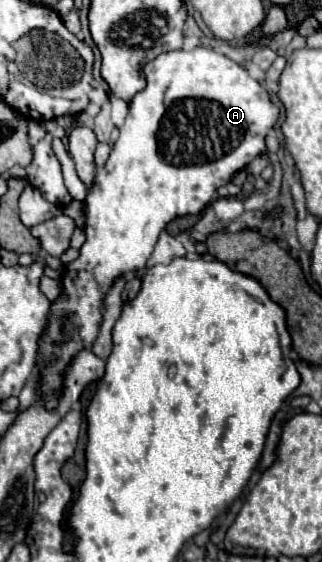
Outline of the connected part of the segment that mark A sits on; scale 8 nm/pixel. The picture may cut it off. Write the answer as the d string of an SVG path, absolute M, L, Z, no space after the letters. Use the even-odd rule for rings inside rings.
M183 45L180 50L164 52L164 54L156 56L154 60L150 60L150 62L144 66L144 72L146 72L146 82L148 82L148 84L146 84L146 88L144 88L142 92L138 92L138 94L132 98L132 102L130 102L130 112L128 112L128 116L126 116L126 120L124 120L124 126L120 128L120 136L118 136L118 140L116 140L116 144L114 144L114 148L112 148L112 152L110 152L110 158L108 158L106 166L104 166L102 170L98 170L98 174L96 174L96 184L88 190L88 196L86 196L86 200L84 200L84 214L86 214L84 232L86 232L86 242L84 242L84 246L80 248L80 258L74 260L74 262L70 262L70 264L66 266L66 270L64 270L64 276L62 276L64 294L62 294L62 298L60 298L58 302L52 304L52 314L50 314L50 318L48 318L48 328L44 330L44 336L42 336L42 342L40 342L40 350L38 350L38 368L40 368L40 374L42 374L42 378L40 378L40 394L46 396L46 408L48 408L48 410L56 408L56 398L52 398L52 396L54 396L54 392L60 392L60 390L62 390L62 372L64 372L64 368L68 366L68 362L72 360L72 356L74 356L78 350L86 348L88 344L92 344L92 342L96 340L98 322L102 320L102 314L100 314L100 310L102 310L102 300L104 300L108 288L112 286L114 278L118 278L120 274L128 274L128 272L136 272L136 270L144 268L146 262L148 262L148 258L152 256L152 250L154 250L154 246L156 246L156 242L158 242L160 232L166 228L168 222L172 222L174 218L186 216L186 214L200 214L200 212L212 202L212 198L214 198L214 194L216 194L216 190L218 190L220 186L226 186L238 170L242 170L242 168L244 168L248 162L252 162L256 156L264 154L264 152L266 152L266 134L268 134L268 130L274 128L274 124L276 124L278 118L280 118L280 108L270 100L270 96L268 96L268 92L262 88L262 84L256 82L254 78L250 78L244 66L236 64L234 60L230 60L230 58L224 56L224 54L214 52L212 48L196 46L196 48L188 50L188 46ZM188 150L200 150L200 156L192 156L192 152L188 152Z

